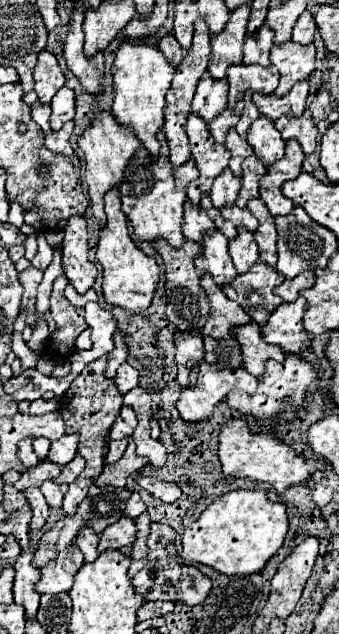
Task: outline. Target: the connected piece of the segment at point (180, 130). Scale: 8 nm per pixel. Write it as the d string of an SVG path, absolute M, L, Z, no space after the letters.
M196 19L194 23L194 41L192 47L188 49L186 57L182 59L182 63L176 69L176 75L172 79L172 87L166 93L166 107L164 107L164 127L166 127L166 137L168 137L168 147L170 147L170 161L174 167L184 165L190 159L190 147L188 147L188 137L186 137L186 119L190 115L190 105L192 105L192 97L194 97L194 89L200 81L200 77L204 75L206 67L208 67L208 59L210 59L210 31L204 19Z

